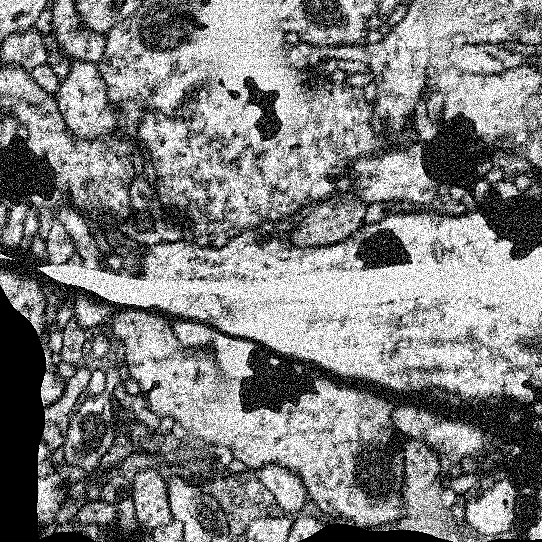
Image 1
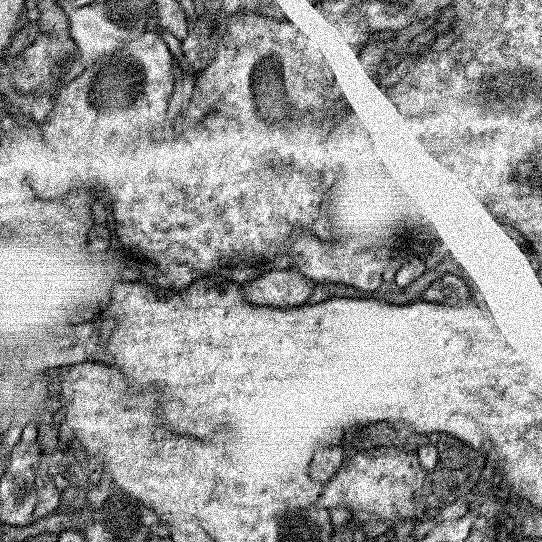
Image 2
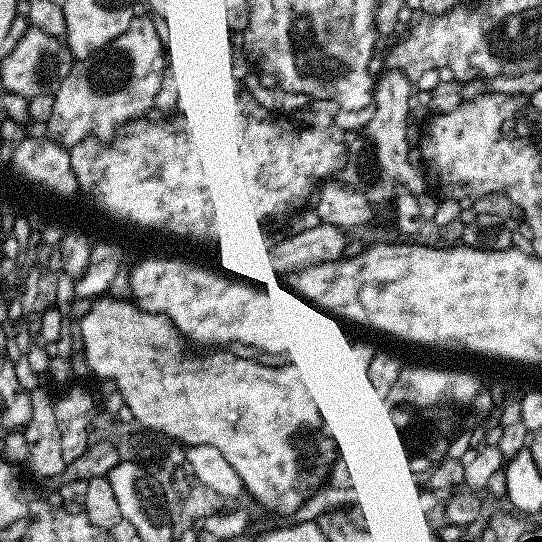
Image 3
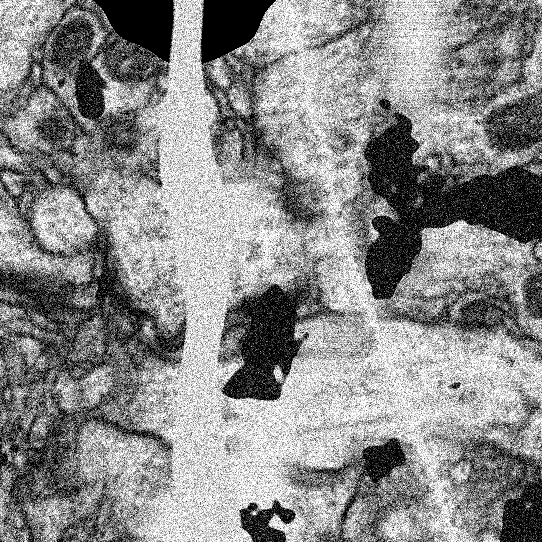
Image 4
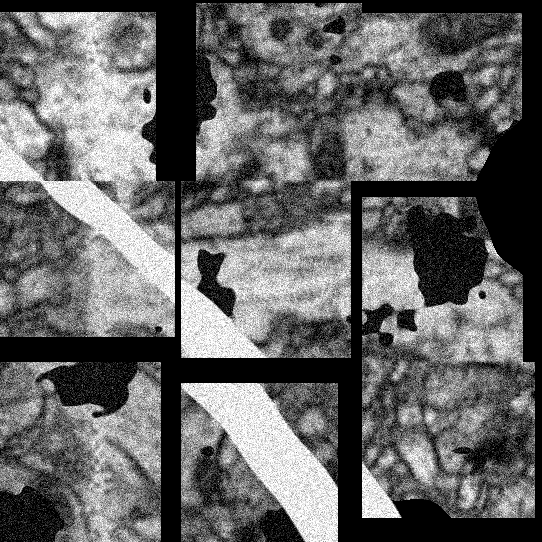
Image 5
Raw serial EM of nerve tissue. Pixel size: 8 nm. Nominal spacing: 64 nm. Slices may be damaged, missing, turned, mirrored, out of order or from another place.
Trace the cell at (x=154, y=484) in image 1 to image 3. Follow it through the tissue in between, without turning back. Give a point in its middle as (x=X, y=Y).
(x=102, y=504)

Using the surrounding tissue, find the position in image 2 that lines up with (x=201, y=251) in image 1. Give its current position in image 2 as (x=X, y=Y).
(x=162, y=293)

